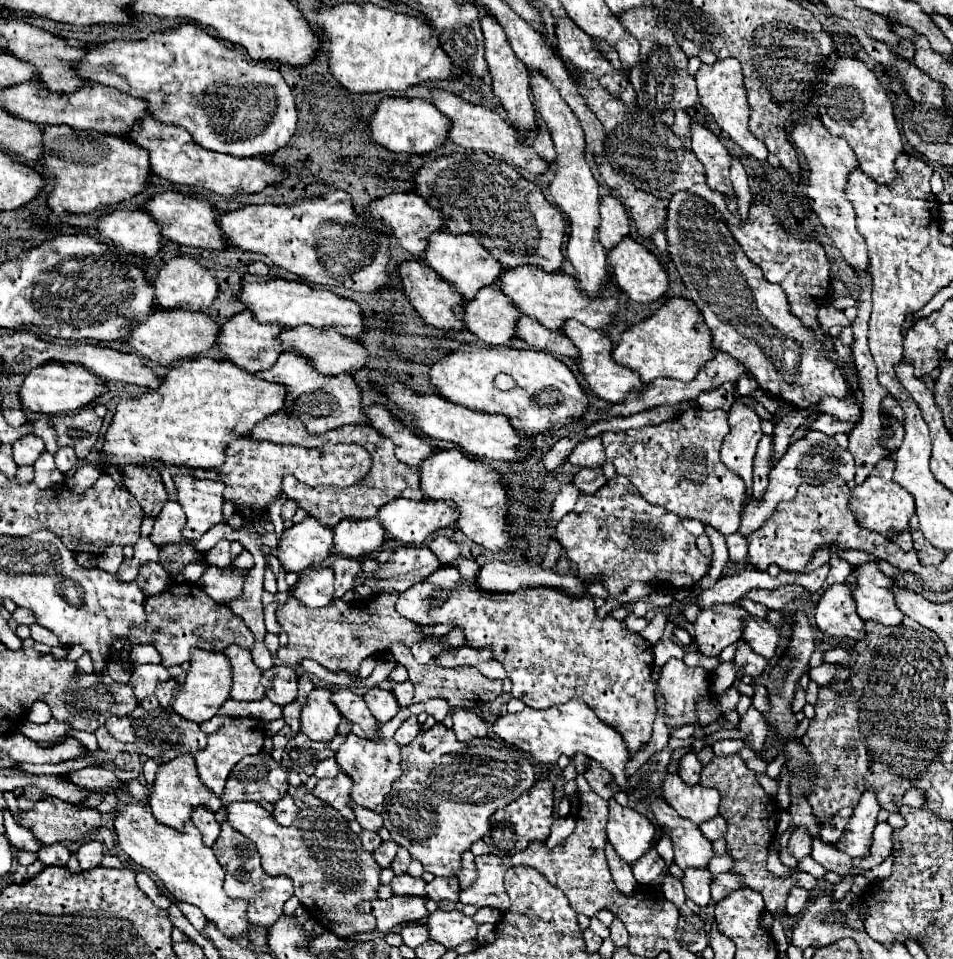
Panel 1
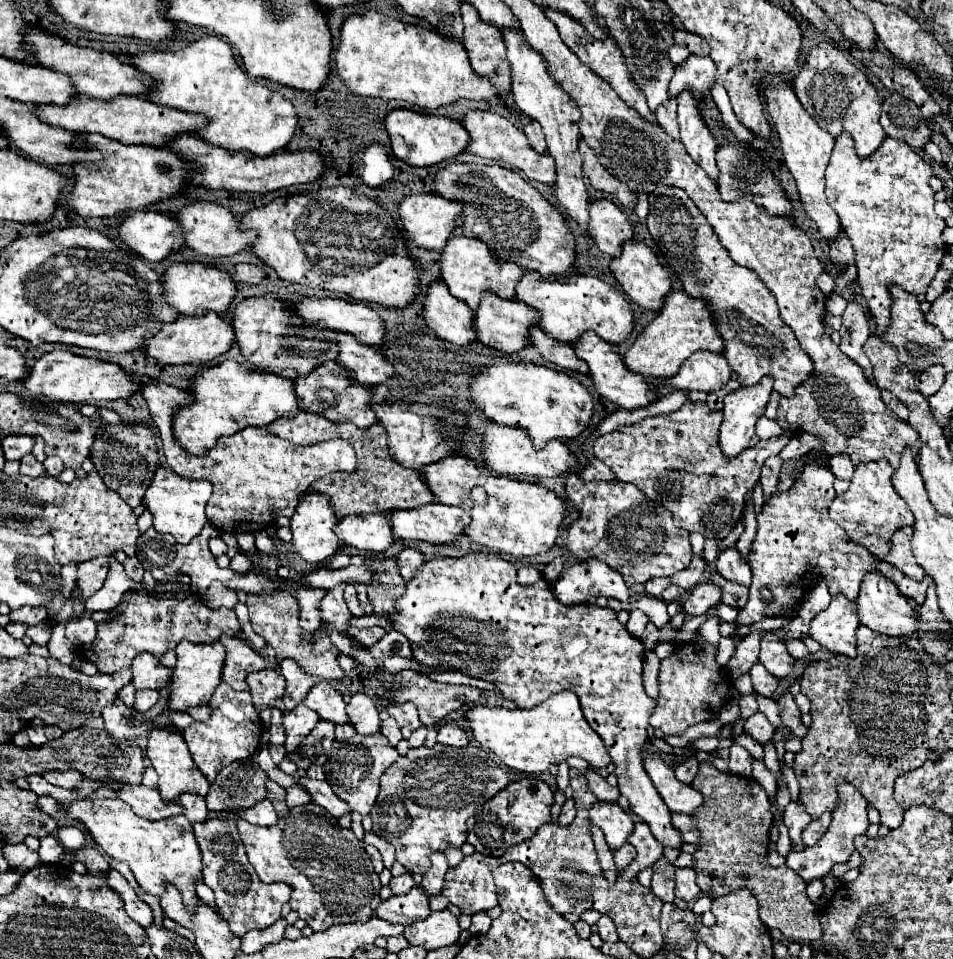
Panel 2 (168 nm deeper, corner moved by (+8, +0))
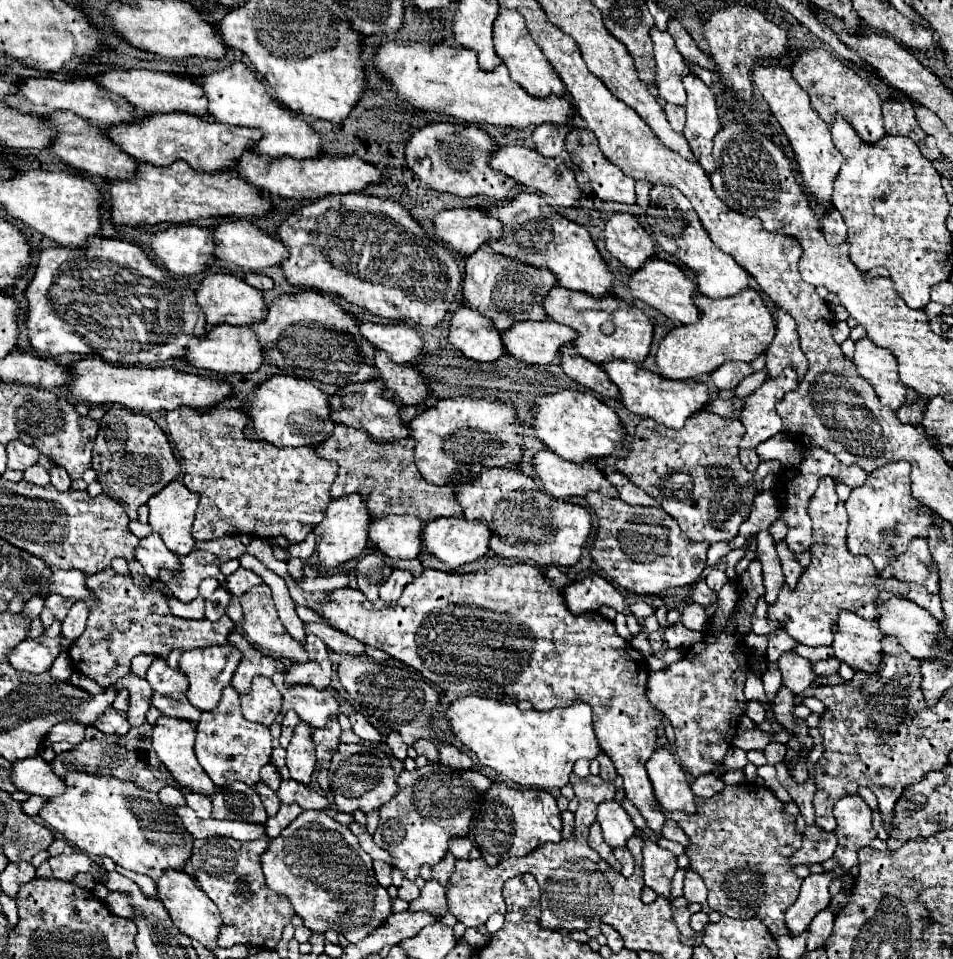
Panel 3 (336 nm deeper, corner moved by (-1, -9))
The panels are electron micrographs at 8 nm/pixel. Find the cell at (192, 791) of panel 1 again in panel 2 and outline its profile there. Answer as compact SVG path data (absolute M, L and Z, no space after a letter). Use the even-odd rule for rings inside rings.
M169 729L151 731L149 743L147 743L147 757L159 775L159 787L157 789L167 803L175 801L181 793L197 793L199 797L207 795L209 781L201 775L201 771L197 771L197 765L193 763L189 749L185 747L185 741L181 739L181 733L177 733L175 729L173 731L169 731Z

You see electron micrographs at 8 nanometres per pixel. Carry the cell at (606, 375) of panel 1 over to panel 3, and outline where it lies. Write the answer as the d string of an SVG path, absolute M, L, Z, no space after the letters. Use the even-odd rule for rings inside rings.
M612 360L612 362L602 364L602 368L608 372L612 382L618 386L620 400L632 414L654 418L658 424L664 424L666 428L674 428L674 430L682 428L686 418L694 416L694 412L704 410L704 406L710 402L710 392L704 382L668 380L628 360Z

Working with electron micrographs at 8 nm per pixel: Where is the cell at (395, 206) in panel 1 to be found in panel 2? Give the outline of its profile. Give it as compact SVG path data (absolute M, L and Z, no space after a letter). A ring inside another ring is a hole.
M423 193L423 195L403 197L397 205L397 213L403 223L405 233L417 247L441 251L445 247L447 239L451 237L451 229L457 227L457 219L461 215L461 205L455 201L449 201L449 199L441 199L435 193Z

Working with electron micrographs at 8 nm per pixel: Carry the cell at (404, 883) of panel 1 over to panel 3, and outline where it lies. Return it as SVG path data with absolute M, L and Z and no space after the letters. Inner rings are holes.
M404 880L404 882L402 882L402 886L398 888L398 898L402 898L402 900L412 902L412 900L414 900L414 898L418 898L418 896L420 896L420 888L418 888L414 882Z

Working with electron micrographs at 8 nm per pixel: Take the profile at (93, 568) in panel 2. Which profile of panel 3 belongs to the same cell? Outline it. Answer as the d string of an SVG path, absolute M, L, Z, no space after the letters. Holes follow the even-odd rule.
M56 570L56 572L52 572L46 594L52 594L52 592L62 594L62 596L70 598L72 602L84 600L88 604L88 608L94 606L90 594L88 594L88 588L84 584L84 574L78 572L78 570L68 570L68 572Z

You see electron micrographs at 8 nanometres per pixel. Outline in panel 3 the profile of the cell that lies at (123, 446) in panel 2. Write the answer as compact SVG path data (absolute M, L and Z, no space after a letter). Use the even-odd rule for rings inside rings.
M116 406L108 408L100 420L92 450L92 468L98 474L104 494L118 500L118 504L126 508L130 520L136 518L140 504L146 504L182 472L164 430L152 418Z

